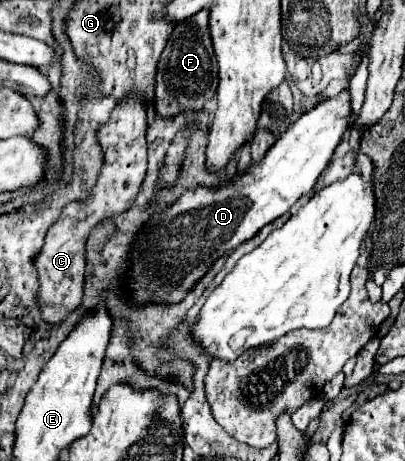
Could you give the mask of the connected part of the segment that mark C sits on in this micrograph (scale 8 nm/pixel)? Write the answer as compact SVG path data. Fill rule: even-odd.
M128 94L110 112L106 124L96 130L98 144L104 154L104 164L96 178L90 194L78 202L70 202L60 212L58 220L52 224L44 238L44 246L36 256L38 270L38 308L46 324L62 324L66 316L82 304L84 294L84 254L86 236L102 220L124 212L128 202L140 190L146 176L146 110L140 94Z

